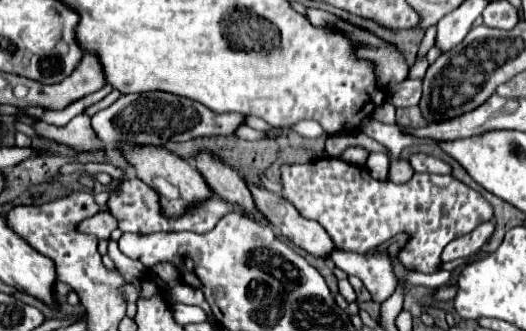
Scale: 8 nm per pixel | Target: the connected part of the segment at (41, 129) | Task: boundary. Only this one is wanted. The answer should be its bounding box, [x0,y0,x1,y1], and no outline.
[33,113,103,151]

